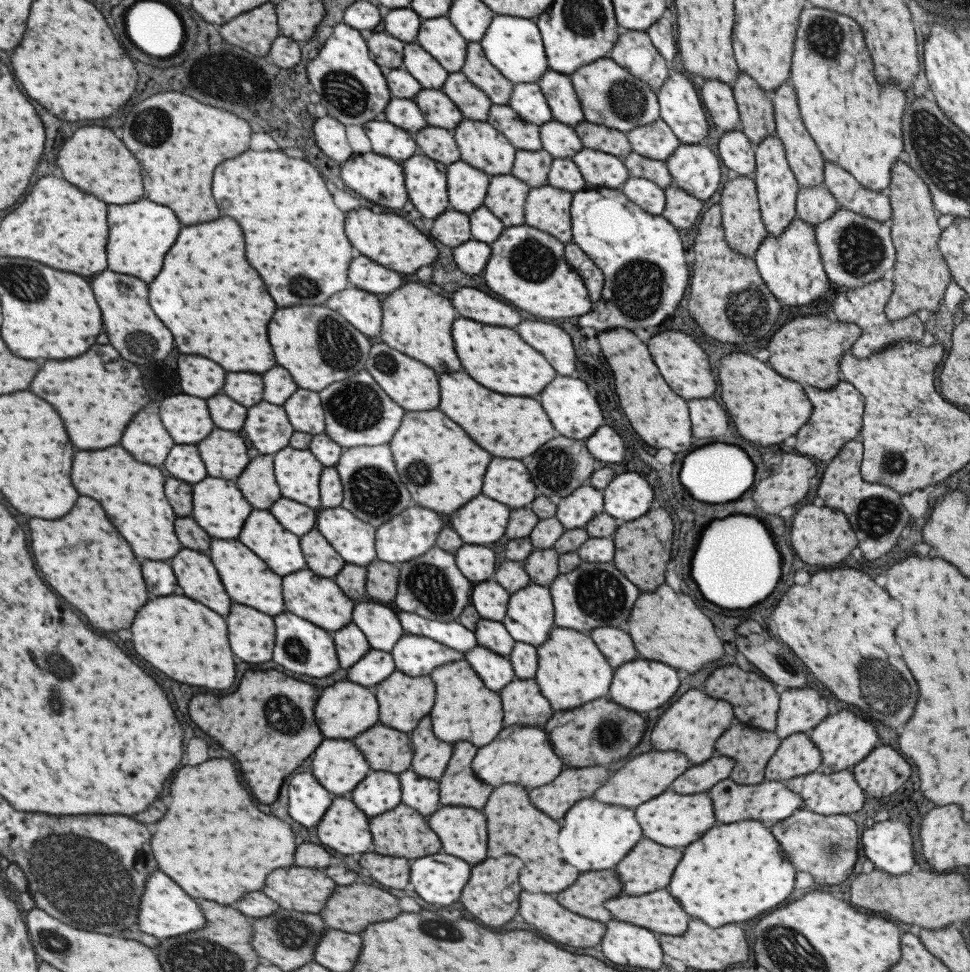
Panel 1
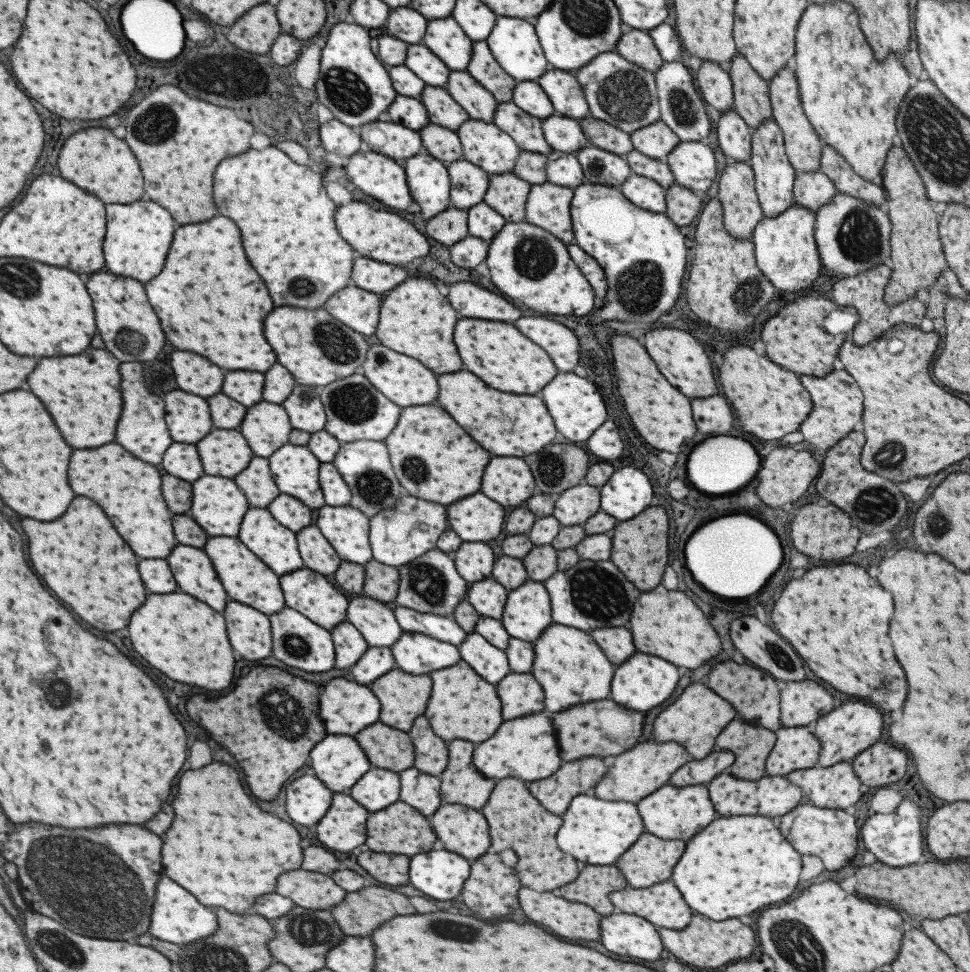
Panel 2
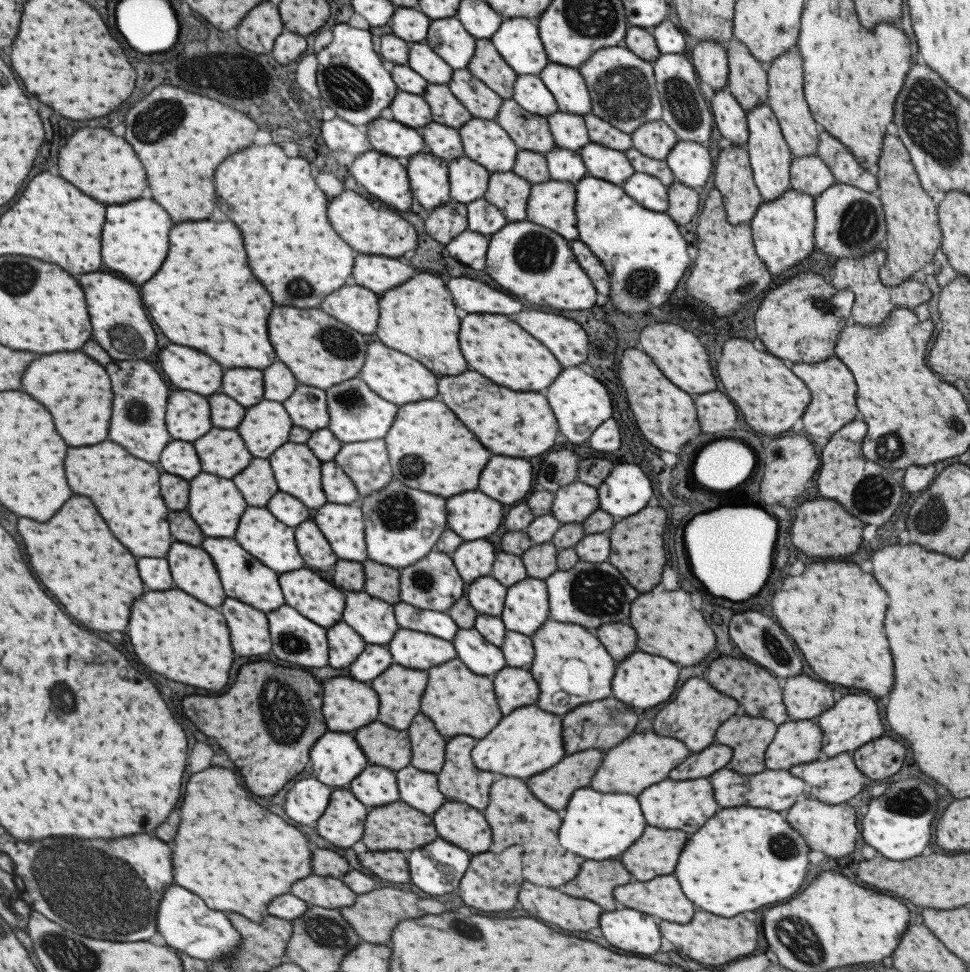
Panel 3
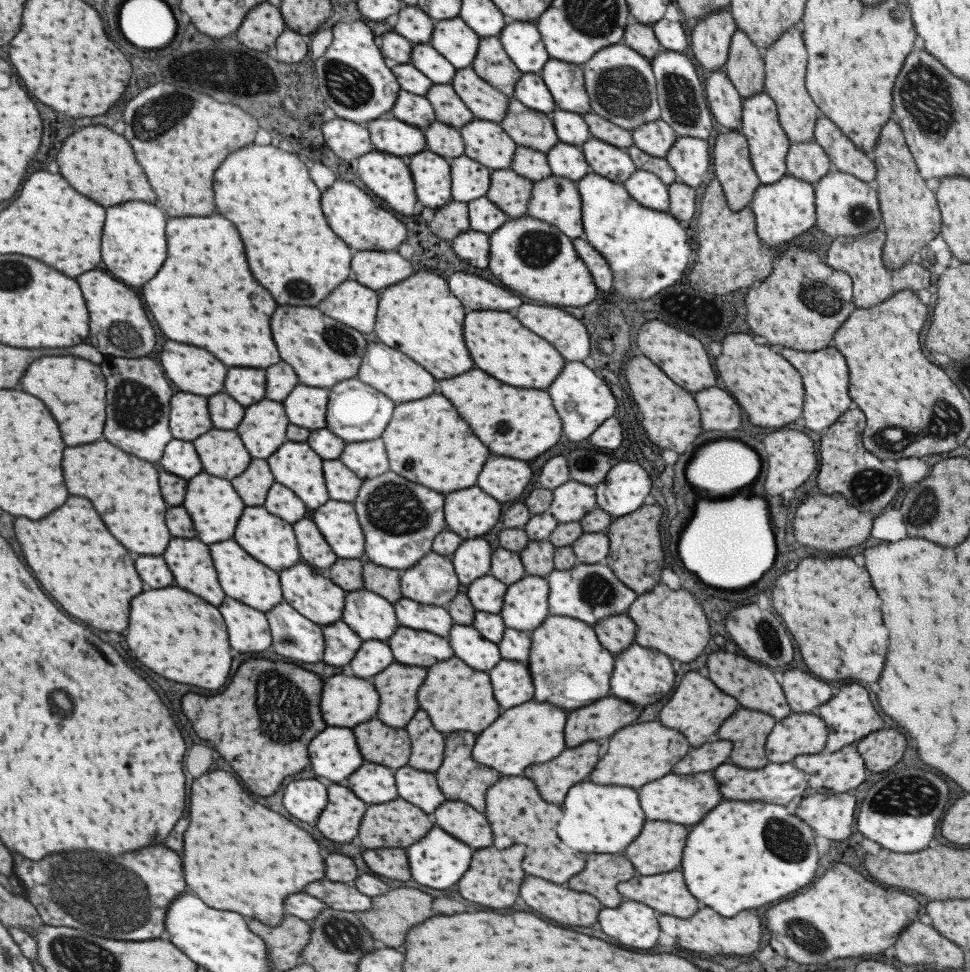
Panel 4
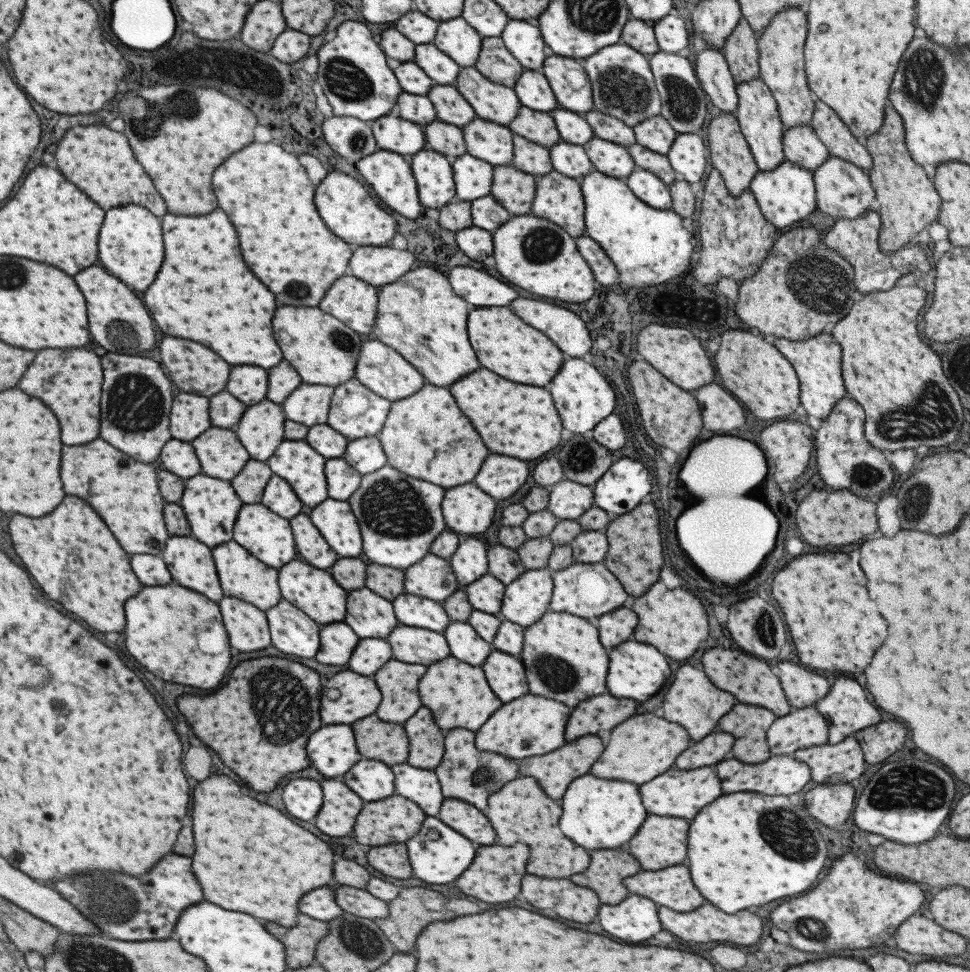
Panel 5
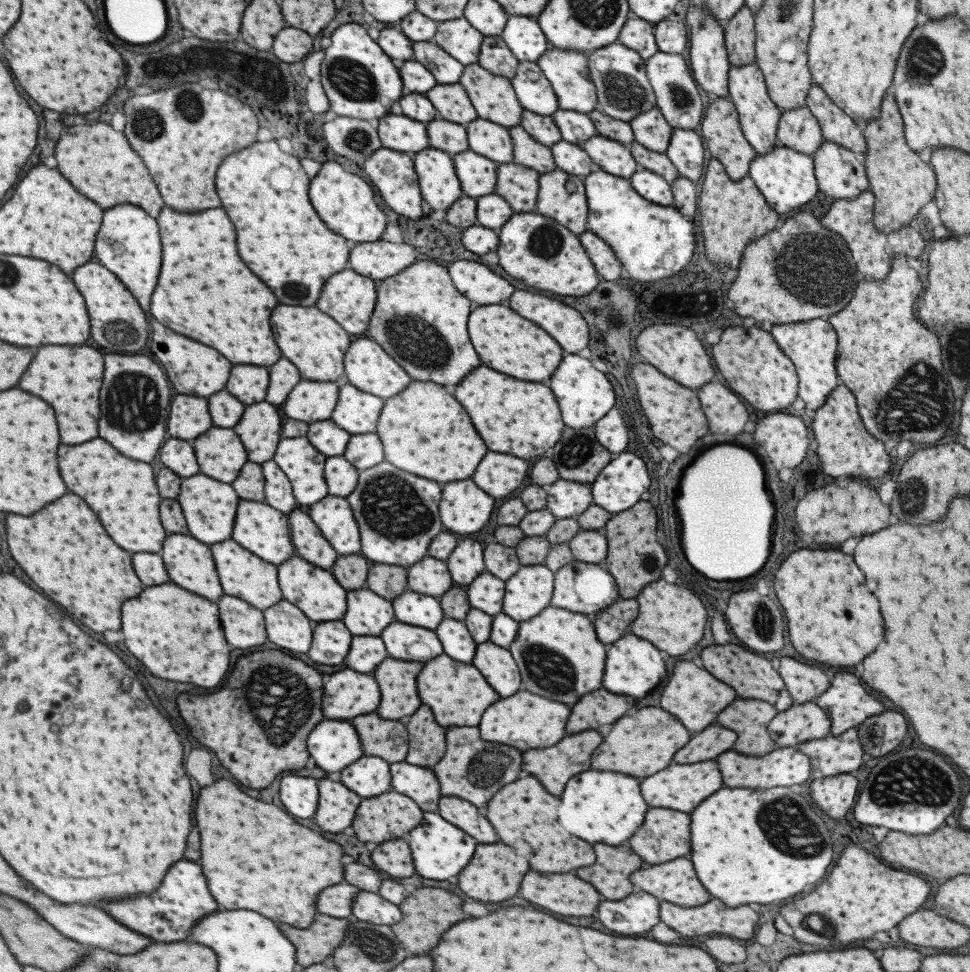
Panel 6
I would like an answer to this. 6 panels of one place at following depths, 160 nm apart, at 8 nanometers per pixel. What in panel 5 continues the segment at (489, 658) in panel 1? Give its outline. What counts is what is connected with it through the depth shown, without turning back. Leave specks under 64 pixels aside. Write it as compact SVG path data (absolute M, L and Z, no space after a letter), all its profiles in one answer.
M450 622L443 632L451 656L467 662L469 666L481 666L492 651L490 643L485 642L466 622Z

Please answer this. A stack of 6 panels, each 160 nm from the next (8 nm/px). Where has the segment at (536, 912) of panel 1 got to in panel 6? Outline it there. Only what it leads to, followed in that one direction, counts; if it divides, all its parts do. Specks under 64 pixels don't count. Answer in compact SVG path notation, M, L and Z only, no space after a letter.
M529 870L521 882L521 896L563 916L591 916L599 904L595 888L573 874L537 874Z

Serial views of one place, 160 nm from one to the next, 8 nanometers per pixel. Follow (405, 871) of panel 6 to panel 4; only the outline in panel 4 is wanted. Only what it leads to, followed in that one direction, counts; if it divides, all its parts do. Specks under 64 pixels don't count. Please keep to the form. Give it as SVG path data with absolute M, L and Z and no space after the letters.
M379 848L379 850L365 850L363 862L375 874L387 876L391 880L409 880L405 852L399 848Z

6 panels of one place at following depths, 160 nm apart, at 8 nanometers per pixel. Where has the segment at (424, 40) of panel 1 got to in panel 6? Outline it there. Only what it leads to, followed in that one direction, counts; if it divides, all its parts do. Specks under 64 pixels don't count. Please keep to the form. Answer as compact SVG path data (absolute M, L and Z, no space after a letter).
M461 16L438 22L431 40L449 56L453 56L459 64L469 65L476 62L483 37Z

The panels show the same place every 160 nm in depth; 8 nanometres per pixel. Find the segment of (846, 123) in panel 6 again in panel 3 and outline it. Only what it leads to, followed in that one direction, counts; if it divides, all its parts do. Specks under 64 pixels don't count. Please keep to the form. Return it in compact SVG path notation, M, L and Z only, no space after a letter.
M819 130L816 155L829 169L835 183L850 184L859 190L876 193L878 184L874 170L861 168L846 146L827 131Z

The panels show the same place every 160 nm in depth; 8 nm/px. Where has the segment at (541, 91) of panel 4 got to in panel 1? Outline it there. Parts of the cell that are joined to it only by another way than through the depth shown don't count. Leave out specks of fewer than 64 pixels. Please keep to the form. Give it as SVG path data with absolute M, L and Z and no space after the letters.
M537 83L514 84L508 98L508 105L525 122L540 125L552 120L549 105Z

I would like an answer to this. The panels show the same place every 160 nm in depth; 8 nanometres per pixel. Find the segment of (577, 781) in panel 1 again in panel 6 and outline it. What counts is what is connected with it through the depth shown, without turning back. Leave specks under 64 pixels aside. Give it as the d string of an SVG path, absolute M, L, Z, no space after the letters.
M587 730L587 732L581 732L581 734L573 734L573 736L567 736L563 740L559 740L555 746L551 748L530 748L527 752L521 754L521 770L525 770L527 774L533 774L535 778L539 778L541 786L551 794L551 796L559 796L563 792L563 786L565 782L573 776L573 774L579 774L583 770L589 770L589 758L591 758L591 752L599 746L601 742L601 736L595 732L595 730Z

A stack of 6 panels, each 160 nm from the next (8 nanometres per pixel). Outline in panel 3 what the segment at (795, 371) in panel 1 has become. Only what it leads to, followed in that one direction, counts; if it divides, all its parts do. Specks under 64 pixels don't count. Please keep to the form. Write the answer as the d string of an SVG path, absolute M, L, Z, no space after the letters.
M811 271L795 274L793 277L784 280L776 280L770 287L771 291L764 293L761 297L761 306L755 312L755 332L769 354L789 360L789 362L821 362L834 354L835 342L841 329L852 323L851 305L854 294L843 288L837 290L831 284L826 284L823 279Z

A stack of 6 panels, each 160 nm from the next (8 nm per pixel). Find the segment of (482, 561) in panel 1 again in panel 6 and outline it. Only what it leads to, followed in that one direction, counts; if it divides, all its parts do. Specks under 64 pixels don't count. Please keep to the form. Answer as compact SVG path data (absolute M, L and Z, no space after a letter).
M461 540L455 545L445 562L453 582L466 586L484 571L481 562L483 547L475 540Z

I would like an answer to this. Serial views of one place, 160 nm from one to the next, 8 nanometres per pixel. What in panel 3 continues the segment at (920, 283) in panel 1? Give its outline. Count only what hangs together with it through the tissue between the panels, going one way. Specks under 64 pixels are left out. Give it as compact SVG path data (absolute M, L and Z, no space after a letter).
M885 134L883 137L874 173L878 184L876 193L880 197L886 222L886 257L879 269L878 277L887 287L897 286L917 270L925 268L926 264L934 263L933 252L940 248L942 234L938 225L936 206L919 184L907 149L899 142L897 136Z

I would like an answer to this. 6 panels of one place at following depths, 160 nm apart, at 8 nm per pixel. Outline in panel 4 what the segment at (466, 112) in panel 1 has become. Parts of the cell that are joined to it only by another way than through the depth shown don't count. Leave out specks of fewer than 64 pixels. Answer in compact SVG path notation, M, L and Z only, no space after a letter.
M470 66L455 69L451 86L461 102L473 112L473 119L498 123L504 117L510 97L489 86Z

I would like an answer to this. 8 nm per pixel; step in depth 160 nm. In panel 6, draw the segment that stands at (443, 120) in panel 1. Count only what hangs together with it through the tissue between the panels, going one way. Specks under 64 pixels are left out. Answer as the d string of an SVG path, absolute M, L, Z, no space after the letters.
M458 82L449 84L449 86L437 84L435 88L431 87L431 90L426 90L426 92L425 98L433 104L433 108L437 110L437 114L443 120L449 120L455 124L465 124L465 122L471 122L477 118L473 112L473 106L465 98L465 92Z

